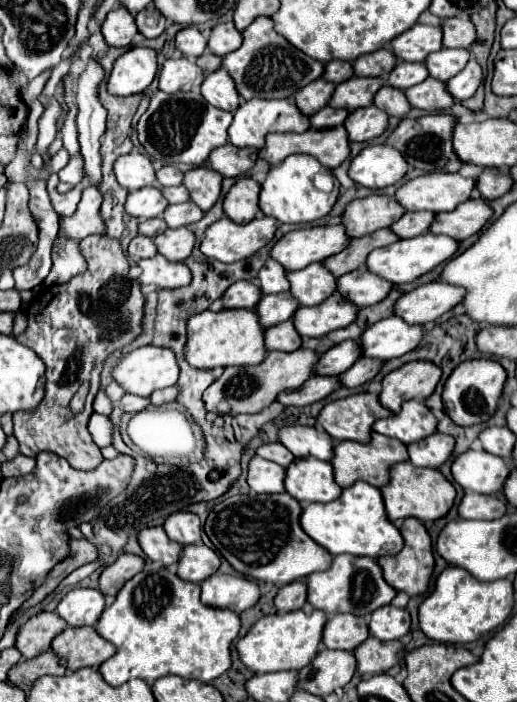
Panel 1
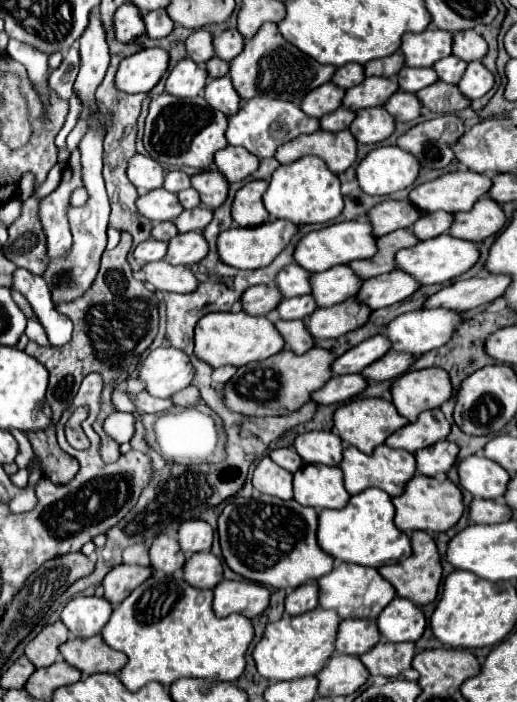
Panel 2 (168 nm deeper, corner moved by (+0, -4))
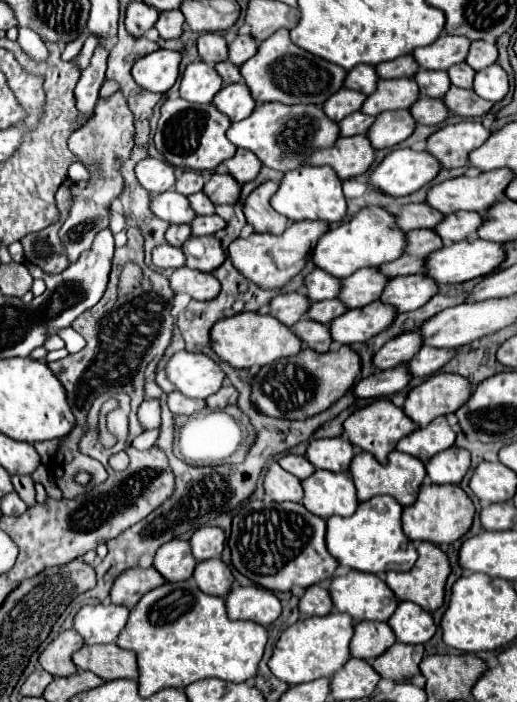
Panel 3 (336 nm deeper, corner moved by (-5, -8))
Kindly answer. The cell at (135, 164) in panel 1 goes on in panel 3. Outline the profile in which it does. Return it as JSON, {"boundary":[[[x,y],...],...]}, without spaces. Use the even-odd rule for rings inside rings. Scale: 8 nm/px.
{"boundary":[[[144,158],[136,164],[138,182],[150,192],[150,196],[158,196],[170,188],[174,188],[176,176],[174,168],[158,158]]]}

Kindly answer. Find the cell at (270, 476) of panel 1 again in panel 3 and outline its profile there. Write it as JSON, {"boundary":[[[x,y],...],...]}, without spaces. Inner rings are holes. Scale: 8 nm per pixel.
{"boundary":[[[272,462],[264,476],[264,492],[274,502],[302,502],[302,486],[296,476]]]}

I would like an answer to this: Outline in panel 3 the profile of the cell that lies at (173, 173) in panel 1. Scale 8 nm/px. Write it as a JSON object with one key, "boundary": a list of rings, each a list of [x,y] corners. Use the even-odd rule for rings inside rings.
{"boundary":[[[184,170],[184,172],[178,176],[174,188],[176,188],[176,192],[180,192],[180,194],[184,194],[184,196],[190,196],[190,194],[202,190],[202,186],[204,186],[204,178],[202,178],[198,172]]]}

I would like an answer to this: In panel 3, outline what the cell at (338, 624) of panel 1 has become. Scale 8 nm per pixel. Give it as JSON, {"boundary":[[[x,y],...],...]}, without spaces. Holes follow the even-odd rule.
{"boundary":[[[358,622],[354,626],[350,654],[354,658],[374,660],[382,652],[386,652],[394,642],[396,638],[392,638],[392,630],[388,630],[386,622]]]}

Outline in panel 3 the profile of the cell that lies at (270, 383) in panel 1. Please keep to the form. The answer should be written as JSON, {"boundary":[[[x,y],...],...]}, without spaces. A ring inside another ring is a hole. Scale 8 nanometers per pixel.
{"boundary":[[[342,346],[340,350],[326,354],[316,354],[314,350],[304,348],[296,356],[282,358],[262,366],[250,382],[252,386],[250,400],[266,416],[286,420],[306,420],[318,412],[324,412],[326,408],[330,408],[330,404],[342,398],[354,384],[358,372],[360,356],[348,346]]]}

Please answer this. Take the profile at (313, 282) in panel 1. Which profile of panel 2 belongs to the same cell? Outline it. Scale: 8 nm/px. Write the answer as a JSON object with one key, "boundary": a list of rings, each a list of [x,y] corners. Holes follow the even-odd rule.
{"boundary":[[[333,266],[325,272],[313,274],[311,284],[311,294],[319,306],[335,306],[357,296],[363,282],[349,266]]]}

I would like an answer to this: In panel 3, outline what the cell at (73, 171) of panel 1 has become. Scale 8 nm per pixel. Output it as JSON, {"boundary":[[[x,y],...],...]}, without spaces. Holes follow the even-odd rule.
{"boundary":[[[116,92],[108,100],[100,100],[94,110],[94,118],[86,122],[80,130],[76,130],[70,140],[68,148],[84,160],[90,178],[84,184],[72,186],[72,206],[68,212],[66,222],[60,228],[60,240],[66,248],[68,260],[76,260],[82,250],[88,250],[96,232],[108,226],[108,208],[114,198],[120,196],[124,188],[124,180],[120,176],[120,164],[130,156],[130,150],[134,146],[134,118],[128,110],[126,98]]]}

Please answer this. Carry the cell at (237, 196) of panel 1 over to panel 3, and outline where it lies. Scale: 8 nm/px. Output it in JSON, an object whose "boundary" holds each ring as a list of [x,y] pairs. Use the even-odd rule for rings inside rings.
{"boundary":[[[264,182],[244,202],[244,214],[248,224],[254,226],[254,232],[268,232],[268,234],[282,234],[288,226],[284,216],[278,216],[274,208],[270,208],[270,196],[278,190],[276,182]]]}

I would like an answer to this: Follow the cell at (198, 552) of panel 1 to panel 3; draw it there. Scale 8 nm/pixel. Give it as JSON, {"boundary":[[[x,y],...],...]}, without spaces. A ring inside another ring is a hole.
{"boundary":[[[214,558],[214,560],[204,560],[196,564],[194,580],[202,592],[210,596],[226,596],[234,582],[234,576],[222,560]]]}

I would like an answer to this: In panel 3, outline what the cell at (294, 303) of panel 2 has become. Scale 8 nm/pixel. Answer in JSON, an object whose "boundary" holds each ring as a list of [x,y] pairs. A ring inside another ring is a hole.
{"boundary":[[[336,298],[334,300],[322,300],[322,302],[312,302],[308,312],[304,314],[306,318],[310,320],[316,320],[320,324],[330,324],[336,316],[344,314],[346,308],[342,306],[342,302],[338,302]]]}

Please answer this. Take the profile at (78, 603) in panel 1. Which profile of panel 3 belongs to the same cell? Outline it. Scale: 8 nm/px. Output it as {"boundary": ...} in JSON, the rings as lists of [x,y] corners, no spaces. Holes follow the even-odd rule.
{"boundary":[[[88,604],[76,612],[72,628],[84,638],[86,644],[110,644],[116,642],[120,630],[126,626],[126,620],[126,606]]]}

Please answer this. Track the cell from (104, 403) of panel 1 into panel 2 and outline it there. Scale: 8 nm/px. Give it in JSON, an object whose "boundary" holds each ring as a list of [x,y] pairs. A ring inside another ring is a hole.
{"boundary":[[[119,386],[119,388],[113,392],[113,404],[115,404],[115,408],[121,410],[121,412],[135,412],[133,396],[125,392],[125,386]]]}

